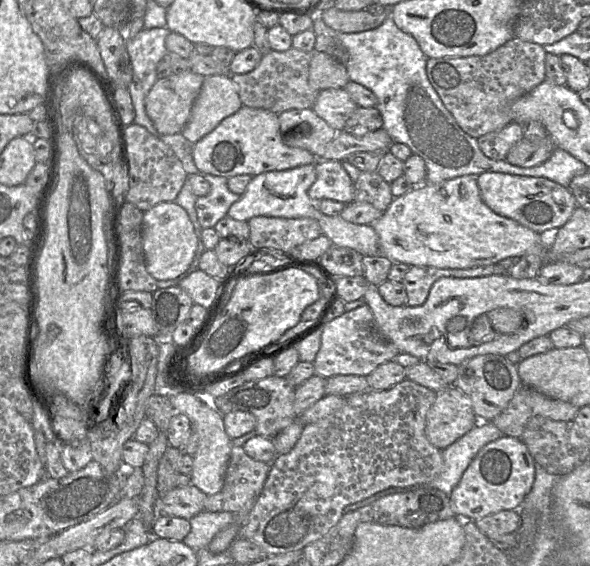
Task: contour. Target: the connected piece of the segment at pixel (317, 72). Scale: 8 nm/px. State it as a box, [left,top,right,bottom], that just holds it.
[309,50,349,91]

